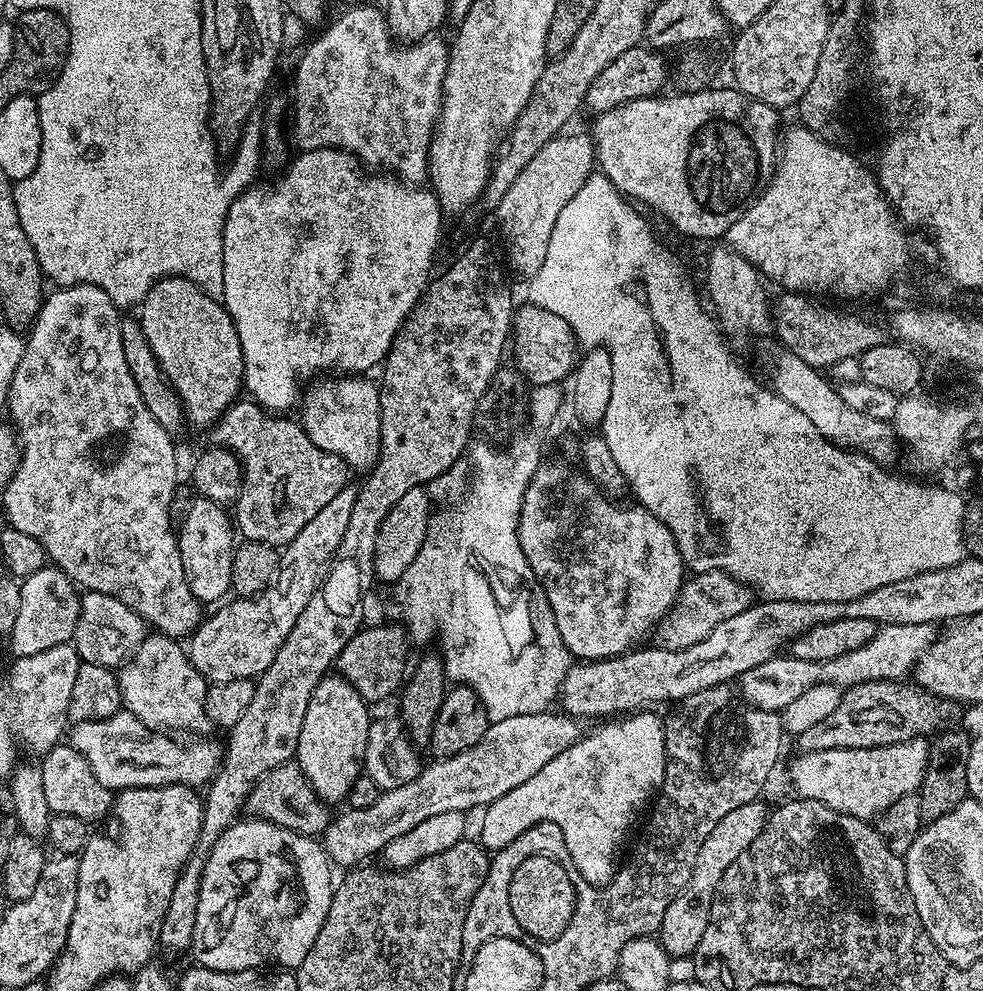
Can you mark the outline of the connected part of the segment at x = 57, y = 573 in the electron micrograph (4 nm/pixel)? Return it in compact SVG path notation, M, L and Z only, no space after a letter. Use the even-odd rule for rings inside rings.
M46 566L23 577L20 590L21 605L10 635L11 655L18 657L42 654L42 650L50 650L50 646L69 643L76 629L81 595L77 585L68 579L67 574L55 566Z

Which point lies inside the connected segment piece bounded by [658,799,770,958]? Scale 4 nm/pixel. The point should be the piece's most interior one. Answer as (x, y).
(686, 918)

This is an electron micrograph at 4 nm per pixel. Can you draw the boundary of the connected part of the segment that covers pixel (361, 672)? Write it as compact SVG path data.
M376 624L373 628L368 627L361 627L356 636L350 638L350 642L346 642L342 654L338 654L334 668L350 684L355 695L358 694L362 699L376 704L387 696L395 697L399 693L410 664L410 659L408 660L410 640L405 629L400 629L396 624Z

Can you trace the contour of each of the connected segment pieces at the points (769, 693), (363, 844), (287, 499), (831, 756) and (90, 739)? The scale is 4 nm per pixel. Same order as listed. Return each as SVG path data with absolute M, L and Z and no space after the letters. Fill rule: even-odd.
M885 624L874 638L870 638L870 642L866 642L866 646L850 654L842 654L842 658L806 662L791 654L777 654L754 666L754 670L746 670L746 674L738 678L739 695L744 703L751 704L753 708L780 714L806 690L816 685L835 685L840 690L847 690L855 684L866 684L871 680L900 682L907 677L904 676L907 672L909 675L915 669L916 663L937 635L937 629L930 624Z
M552 710L545 712L514 716L507 720L490 722L486 733L470 748L452 756L435 759L418 772L410 782L379 793L375 800L366 808L345 809L344 813L329 821L328 828L322 833L321 845L327 853L329 861L335 866L342 866L344 870L363 865L374 854L379 855L386 845L410 832L427 818L444 814L444 812L470 812L472 808L485 808L497 801L504 794L516 786L520 786L528 778L538 773L546 762L553 761L567 747L574 746L576 740L582 736L577 717L555 714Z
M251 398L237 399L220 416L215 424L211 425L211 443L228 449L237 460L244 476L240 479L240 497L234 505L234 524L244 535L245 541L253 544L271 544L285 546L295 538L300 530L326 502L333 501L334 496L342 490L344 484L349 483L349 469L336 456L331 456L326 450L314 446L304 429L295 419L284 420L283 415L273 414L260 407Z
M924 738L877 748L835 748L797 755L788 776L801 800L813 800L859 820L871 821L884 813L898 798L911 796L919 789L926 762L929 741Z
M121 710L112 717L98 721L73 723L70 728L72 748L88 763L94 778L102 786L119 790L122 788L157 788L171 784L184 784L195 789L196 784L207 785L222 763L222 748L210 738L188 738L183 744L171 740L163 731L152 731L134 714Z

